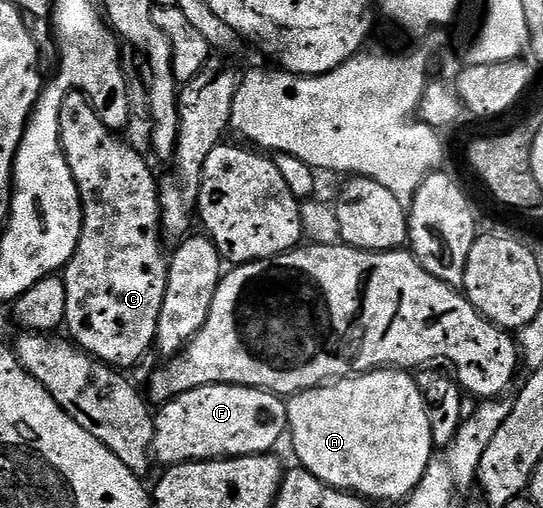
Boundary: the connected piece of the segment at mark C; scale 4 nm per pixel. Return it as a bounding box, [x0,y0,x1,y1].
[58,90,169,370]

